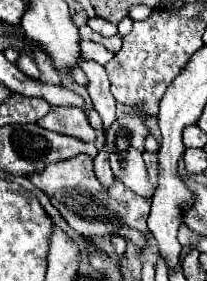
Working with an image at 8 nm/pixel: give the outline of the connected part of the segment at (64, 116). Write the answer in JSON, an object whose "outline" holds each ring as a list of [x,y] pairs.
{"outline":[[[52,108],[42,120],[38,120],[38,126],[44,126],[46,130],[66,134],[80,138],[84,142],[94,142],[96,132],[88,124],[84,110],[80,108]]]}

